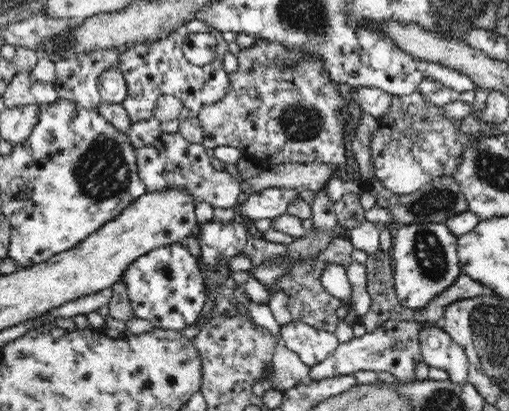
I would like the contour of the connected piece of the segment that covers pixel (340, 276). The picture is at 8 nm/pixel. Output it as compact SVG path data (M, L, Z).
M335 263L326 265L321 273L321 282L330 295L337 297L343 305L348 307L345 320L352 325L357 323L359 320L352 304L352 285L346 276L344 266Z

